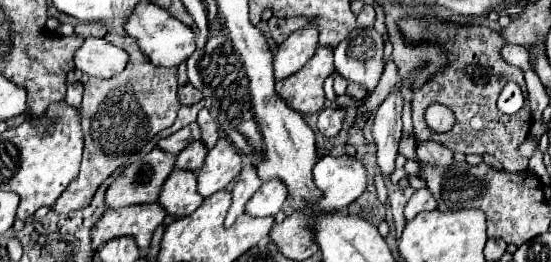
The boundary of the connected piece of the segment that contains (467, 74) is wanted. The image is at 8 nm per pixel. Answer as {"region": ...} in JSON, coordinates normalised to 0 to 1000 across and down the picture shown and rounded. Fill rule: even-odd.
{"region":[[[740,61],[722,76],[722,115],[733,137],[733,160],[740,176],[755,176],[762,160],[784,160],[799,168],[813,214],[813,252],[788,282],[766,336],[751,344],[748,366],[748,458],[751,458],[751,519],[755,534],[788,527],[813,557],[820,580],[842,580],[842,588],[893,588],[900,611],[911,618],[918,656],[955,656],[958,603],[947,603],[940,588],[940,557],[955,534],[966,443],[962,443],[962,397],[951,389],[951,405],[922,443],[911,435],[900,412],[900,382],[907,344],[918,313],[951,321],[951,290],[944,260],[933,260],[915,237],[907,214],[907,183],[915,168],[915,145],[897,122],[886,99],[868,92],[842,92],[828,99],[820,84],[799,76],[791,61]],[[799,389],[813,405],[824,443],[824,489],[809,511],[788,511],[770,458],[770,427],[780,397]]]}

